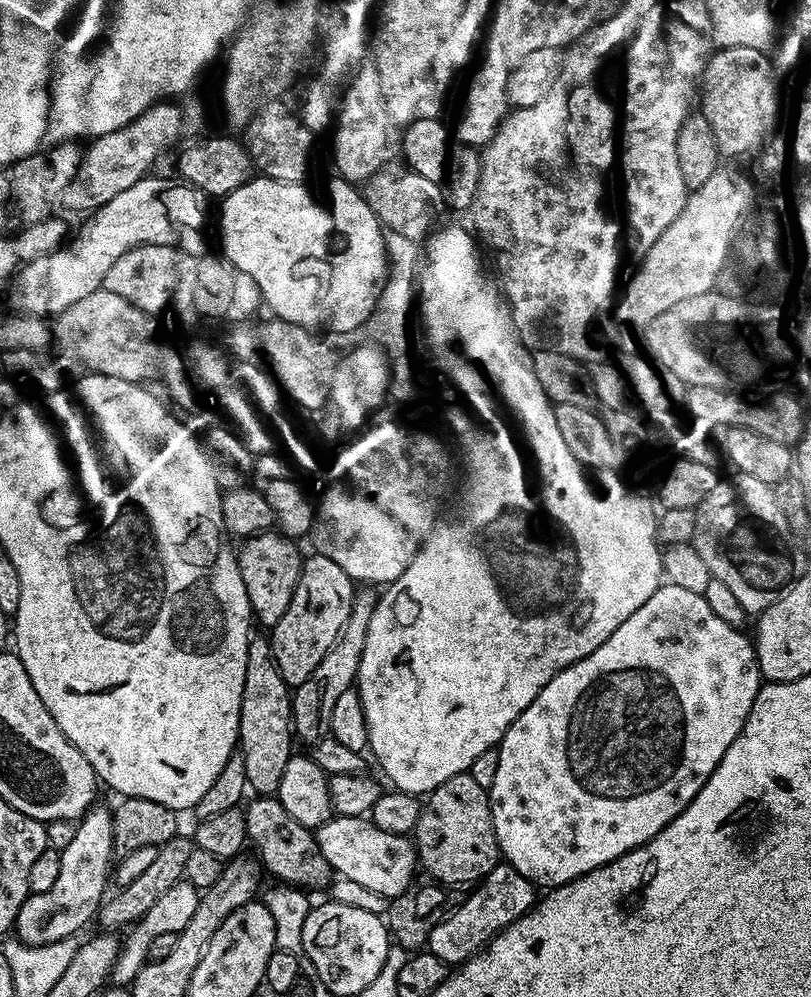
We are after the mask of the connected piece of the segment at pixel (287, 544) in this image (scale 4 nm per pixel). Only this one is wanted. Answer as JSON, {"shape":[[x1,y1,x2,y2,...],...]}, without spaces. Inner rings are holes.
{"shape":[[279,531,261,532,259,536,249,536,238,548,238,563,242,586,246,588,246,598,252,608,252,616,260,619,265,626,271,626,282,618,292,597,292,587,300,577,302,555,296,549,297,541]]}

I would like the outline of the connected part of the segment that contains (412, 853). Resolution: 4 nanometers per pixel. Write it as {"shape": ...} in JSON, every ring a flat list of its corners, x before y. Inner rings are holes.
{"shape":[[333,815,315,829,314,839,333,873,351,878,353,882,374,890,374,894,389,898,402,894,413,883,412,875,418,872,415,843,408,836,378,830,371,819,363,816]]}

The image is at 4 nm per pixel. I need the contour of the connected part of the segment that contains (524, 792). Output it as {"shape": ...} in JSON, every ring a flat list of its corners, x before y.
{"shape":[[661,583,654,594,650,594,650,598,646,598,638,610,619,624,606,642,602,642,602,646,598,646,598,650,550,678,538,698,534,698,534,702,530,702,530,706,526,706,526,710,522,710,520,717,504,732,498,745,498,770,488,789,488,801,492,803,492,825,501,857,511,868,518,870,522,878,541,889,551,890,578,879,598,866,614,862,622,854,657,836,695,798,718,766,722,754,726,754,730,742,734,742,742,730,762,683,760,665,756,663,756,649,749,637,747,640,738,629,731,628,708,605,708,598,698,592,682,590,682,586]]}

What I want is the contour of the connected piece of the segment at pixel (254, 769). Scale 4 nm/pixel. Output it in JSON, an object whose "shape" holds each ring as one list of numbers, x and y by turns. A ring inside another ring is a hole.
{"shape":[[253,635,248,642,246,654,246,680,242,686,242,704,240,706,240,738,238,741,238,754,246,768,248,788,256,794,275,793,280,785,282,770,286,768,286,762,294,755,292,748,294,734,292,732,292,698,290,685,284,681,282,674,276,668,272,660,272,646,267,635]]}

